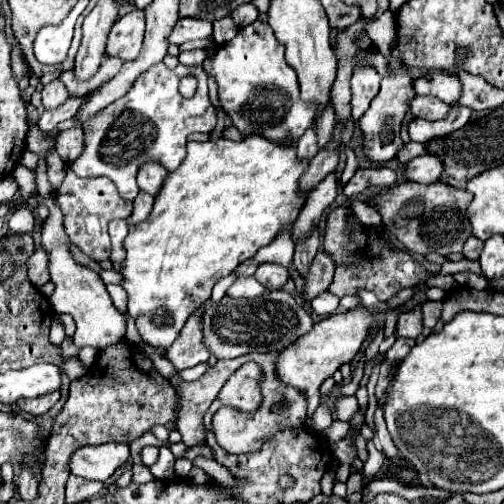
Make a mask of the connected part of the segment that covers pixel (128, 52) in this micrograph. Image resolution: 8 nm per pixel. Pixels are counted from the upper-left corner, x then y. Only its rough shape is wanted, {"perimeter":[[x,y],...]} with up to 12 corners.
{"perimeter":[[145,13],[115,21],[105,53],[131,61],[139,55]]}

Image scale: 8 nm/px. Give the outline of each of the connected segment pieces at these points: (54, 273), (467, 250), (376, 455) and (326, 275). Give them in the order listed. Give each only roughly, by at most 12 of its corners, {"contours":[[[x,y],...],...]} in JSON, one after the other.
{"contours":[[[55,197],[45,205],[57,313],[77,323],[73,343],[105,351],[125,341],[125,317],[101,277],[69,253]],[[469,237],[463,247],[463,257],[477,261],[483,241]],[[367,441],[368,459],[362,476],[365,488],[382,465],[374,442]],[[325,251],[315,255],[301,275],[303,299],[311,301],[327,291],[335,271]]]}

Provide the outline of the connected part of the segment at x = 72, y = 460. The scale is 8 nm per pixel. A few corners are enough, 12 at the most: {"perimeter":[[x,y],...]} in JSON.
{"perimeter":[[125,443],[85,445],[69,473],[107,481],[129,461]]}

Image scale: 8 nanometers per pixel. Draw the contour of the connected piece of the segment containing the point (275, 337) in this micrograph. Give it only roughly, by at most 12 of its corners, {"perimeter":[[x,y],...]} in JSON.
{"perimeter":[[289,293],[223,297],[201,315],[217,359],[281,351],[311,331]]}

